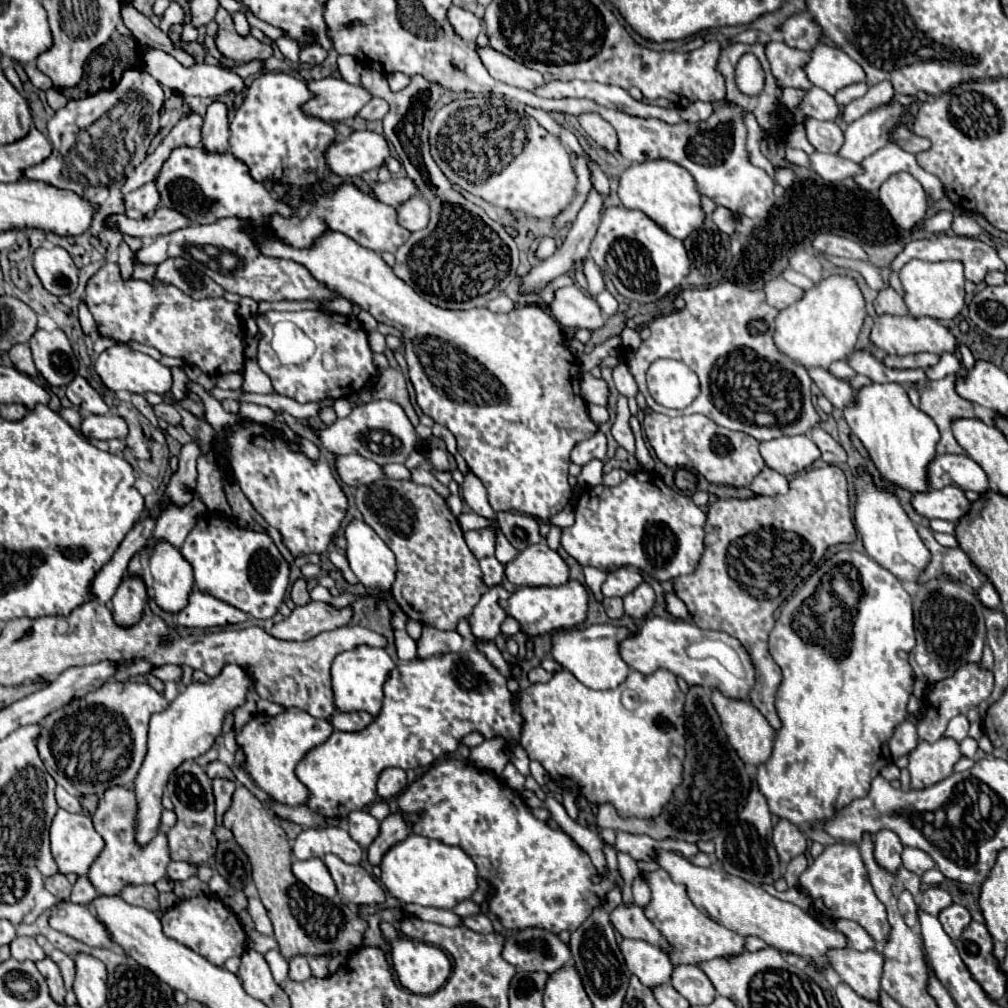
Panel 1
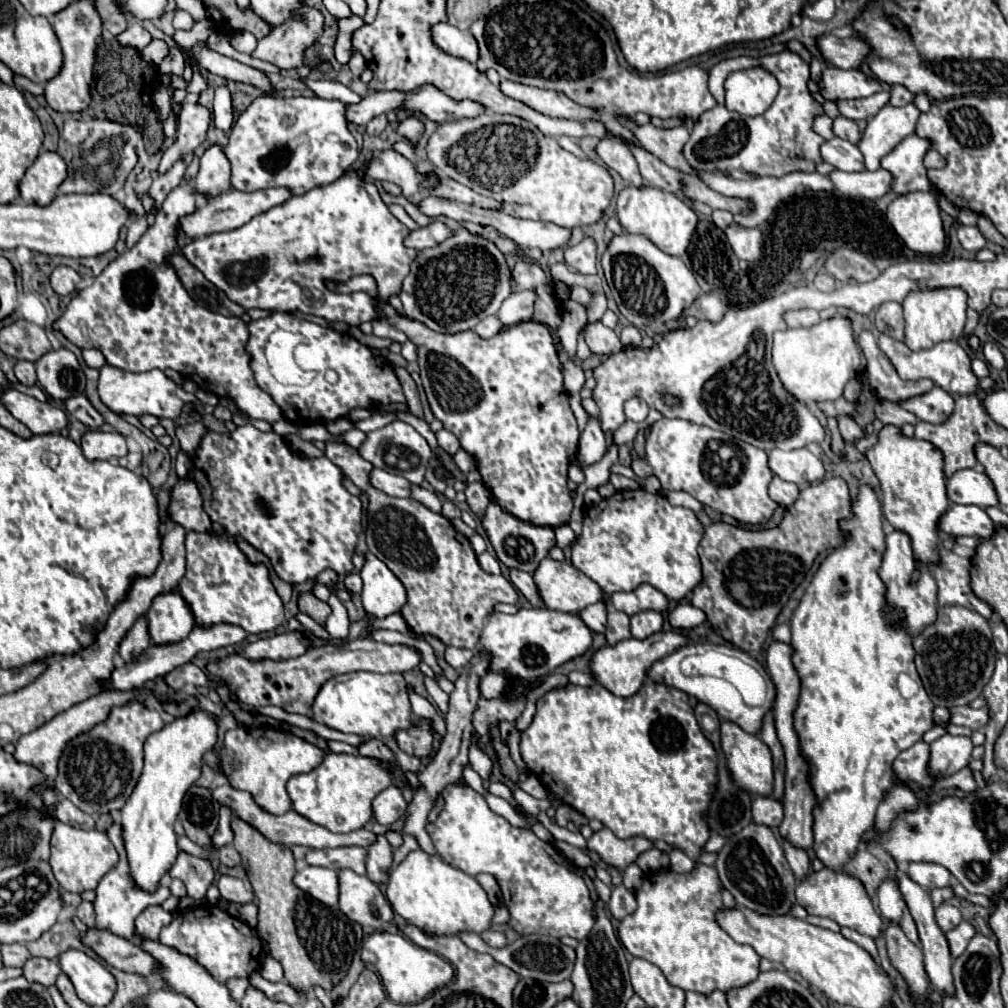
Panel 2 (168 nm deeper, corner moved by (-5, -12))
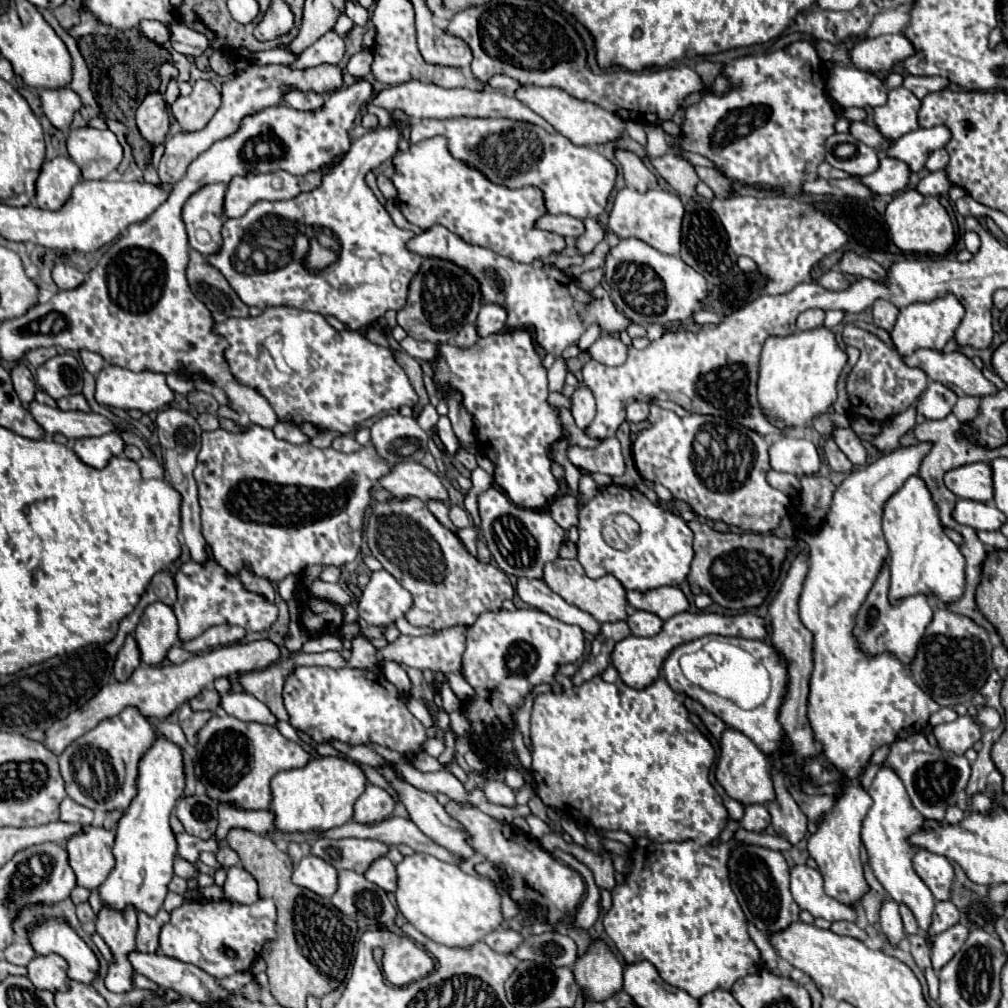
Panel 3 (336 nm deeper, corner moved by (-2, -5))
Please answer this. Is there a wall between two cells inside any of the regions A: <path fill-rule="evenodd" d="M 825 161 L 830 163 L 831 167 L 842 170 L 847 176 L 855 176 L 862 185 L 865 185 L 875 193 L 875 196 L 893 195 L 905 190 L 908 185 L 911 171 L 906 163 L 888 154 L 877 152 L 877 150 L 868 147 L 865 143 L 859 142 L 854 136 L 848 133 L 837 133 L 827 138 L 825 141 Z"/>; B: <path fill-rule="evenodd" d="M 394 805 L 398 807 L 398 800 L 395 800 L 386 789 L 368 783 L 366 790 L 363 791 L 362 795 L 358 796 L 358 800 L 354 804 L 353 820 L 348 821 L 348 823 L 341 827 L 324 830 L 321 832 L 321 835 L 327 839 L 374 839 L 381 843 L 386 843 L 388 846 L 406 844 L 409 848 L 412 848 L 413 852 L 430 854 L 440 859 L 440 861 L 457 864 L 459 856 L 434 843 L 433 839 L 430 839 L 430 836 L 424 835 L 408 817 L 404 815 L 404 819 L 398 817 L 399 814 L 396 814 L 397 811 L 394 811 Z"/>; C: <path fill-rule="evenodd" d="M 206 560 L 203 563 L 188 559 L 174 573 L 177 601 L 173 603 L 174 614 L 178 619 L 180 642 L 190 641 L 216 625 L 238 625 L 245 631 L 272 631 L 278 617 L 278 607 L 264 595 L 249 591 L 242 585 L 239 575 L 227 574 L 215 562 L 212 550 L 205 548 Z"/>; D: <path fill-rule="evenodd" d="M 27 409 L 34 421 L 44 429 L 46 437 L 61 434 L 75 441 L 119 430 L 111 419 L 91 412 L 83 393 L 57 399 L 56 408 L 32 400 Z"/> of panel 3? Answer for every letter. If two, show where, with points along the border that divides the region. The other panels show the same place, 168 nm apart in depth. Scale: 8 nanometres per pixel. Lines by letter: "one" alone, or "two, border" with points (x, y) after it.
A: two, border (879, 152), (877, 154), (877, 168), (867, 174), (855, 176)
B: two, border (396, 814), (372, 823), (353, 821)
C: one
D: two, border (56, 406), (63, 410), (90, 412)

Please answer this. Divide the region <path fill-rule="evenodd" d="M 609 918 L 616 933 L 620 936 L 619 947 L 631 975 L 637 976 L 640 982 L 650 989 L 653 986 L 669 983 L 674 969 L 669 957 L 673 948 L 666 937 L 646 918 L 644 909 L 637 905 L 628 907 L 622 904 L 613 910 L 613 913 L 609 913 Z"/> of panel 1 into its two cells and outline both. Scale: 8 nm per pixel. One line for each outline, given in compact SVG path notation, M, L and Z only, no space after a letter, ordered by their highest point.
M618 906L609 913L610 923L614 926L620 938L645 940L663 950L667 955L672 954L673 948L656 926L646 918L644 909L640 906Z
M620 938L620 950L631 975L652 989L653 986L669 983L674 965L663 950L645 940Z

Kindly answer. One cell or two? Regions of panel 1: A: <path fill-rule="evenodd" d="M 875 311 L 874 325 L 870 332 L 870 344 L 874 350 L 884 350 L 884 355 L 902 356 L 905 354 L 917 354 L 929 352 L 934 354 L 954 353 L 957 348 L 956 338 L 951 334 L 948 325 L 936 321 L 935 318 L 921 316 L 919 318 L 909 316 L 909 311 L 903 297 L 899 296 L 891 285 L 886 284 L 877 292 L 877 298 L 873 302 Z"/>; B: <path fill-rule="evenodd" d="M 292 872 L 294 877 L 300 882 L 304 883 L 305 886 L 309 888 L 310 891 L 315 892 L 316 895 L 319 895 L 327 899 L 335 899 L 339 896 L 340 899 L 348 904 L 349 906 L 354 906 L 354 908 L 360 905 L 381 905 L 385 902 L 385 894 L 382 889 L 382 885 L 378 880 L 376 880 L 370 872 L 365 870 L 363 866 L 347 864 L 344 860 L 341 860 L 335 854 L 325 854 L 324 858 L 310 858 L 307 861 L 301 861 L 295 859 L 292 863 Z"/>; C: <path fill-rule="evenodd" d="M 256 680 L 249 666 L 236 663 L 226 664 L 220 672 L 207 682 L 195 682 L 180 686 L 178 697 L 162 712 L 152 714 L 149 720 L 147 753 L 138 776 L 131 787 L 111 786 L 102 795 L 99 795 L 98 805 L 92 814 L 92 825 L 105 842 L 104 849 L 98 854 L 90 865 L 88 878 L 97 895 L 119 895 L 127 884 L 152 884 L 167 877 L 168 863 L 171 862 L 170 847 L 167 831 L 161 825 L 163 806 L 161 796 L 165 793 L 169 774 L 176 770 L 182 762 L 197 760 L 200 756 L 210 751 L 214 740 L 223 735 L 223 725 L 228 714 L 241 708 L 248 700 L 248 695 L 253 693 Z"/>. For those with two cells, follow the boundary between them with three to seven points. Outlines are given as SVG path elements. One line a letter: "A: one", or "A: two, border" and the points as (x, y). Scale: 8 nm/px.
A: two, border (875, 315), (884, 313), (908, 315)
B: two, border (322, 859), (333, 880), (338, 895)
C: two, border (132, 786), (137, 802), (135, 839), (140, 844), (144, 844), (161, 826)

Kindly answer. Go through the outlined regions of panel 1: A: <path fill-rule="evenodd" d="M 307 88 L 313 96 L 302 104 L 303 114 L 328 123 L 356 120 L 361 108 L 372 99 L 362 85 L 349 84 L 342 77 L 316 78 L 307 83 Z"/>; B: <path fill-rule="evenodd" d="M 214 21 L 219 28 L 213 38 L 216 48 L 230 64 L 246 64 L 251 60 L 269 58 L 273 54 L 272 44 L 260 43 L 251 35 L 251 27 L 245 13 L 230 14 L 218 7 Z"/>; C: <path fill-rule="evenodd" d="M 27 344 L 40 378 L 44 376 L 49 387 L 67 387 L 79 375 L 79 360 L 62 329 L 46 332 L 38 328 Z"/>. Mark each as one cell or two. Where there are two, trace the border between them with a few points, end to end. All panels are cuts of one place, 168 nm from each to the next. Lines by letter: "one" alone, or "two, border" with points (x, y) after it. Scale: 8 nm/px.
A: one
B: two, border (233, 14), (232, 21), (235, 30), (242, 36), (250, 35)
C: one

